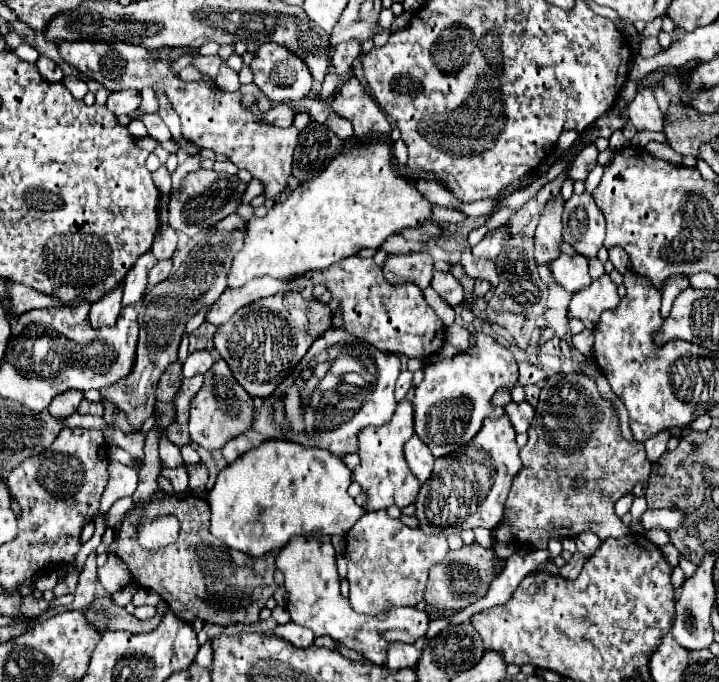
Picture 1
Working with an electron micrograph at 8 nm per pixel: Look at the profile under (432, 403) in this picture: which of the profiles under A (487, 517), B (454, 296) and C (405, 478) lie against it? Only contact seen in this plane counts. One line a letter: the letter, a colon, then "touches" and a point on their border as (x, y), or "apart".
A: touches (471, 438)
B: apart
C: touches (413, 418)

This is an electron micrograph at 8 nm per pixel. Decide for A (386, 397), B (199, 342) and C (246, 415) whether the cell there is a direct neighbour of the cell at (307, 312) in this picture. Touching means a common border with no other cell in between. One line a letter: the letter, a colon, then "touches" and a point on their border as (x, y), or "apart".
A: touches (298, 363)
B: touches (213, 340)
C: touches (234, 377)

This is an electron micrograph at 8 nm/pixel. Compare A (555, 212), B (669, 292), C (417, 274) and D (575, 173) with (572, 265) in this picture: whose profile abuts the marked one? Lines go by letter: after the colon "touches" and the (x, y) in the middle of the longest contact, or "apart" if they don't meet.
A: touches (554, 259)
B: apart
C: apart
D: apart

